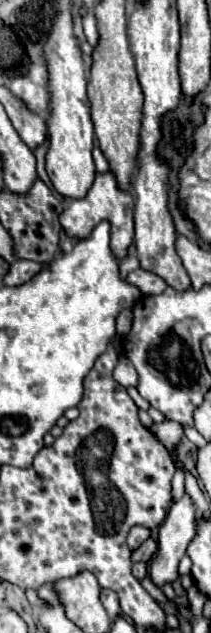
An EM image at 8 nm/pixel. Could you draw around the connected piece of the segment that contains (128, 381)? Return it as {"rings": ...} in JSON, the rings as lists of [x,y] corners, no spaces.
{"rings":[[[119,355],[119,361],[117,361],[115,371],[113,371],[113,377],[123,387],[135,387],[137,381],[139,381],[139,375],[137,375],[133,363],[125,355]]]}

